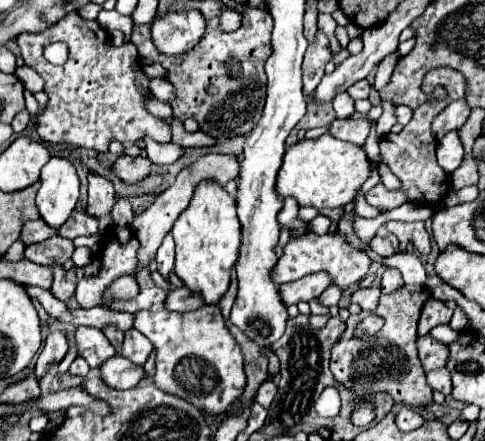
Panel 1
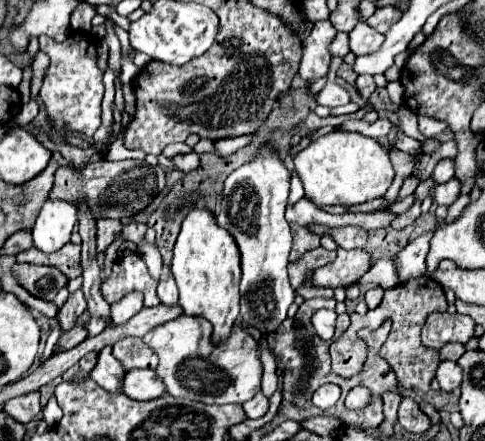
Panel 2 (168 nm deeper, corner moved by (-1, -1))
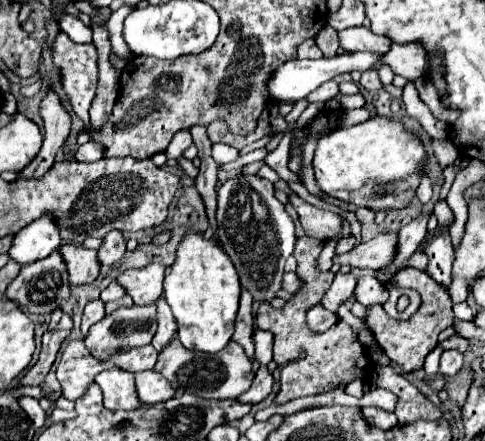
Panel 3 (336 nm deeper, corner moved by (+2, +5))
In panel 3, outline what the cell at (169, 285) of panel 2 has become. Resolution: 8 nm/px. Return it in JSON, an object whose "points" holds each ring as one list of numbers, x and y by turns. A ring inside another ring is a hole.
{"points":[[163,296,157,300,157,306,159,306,159,330,157,330,151,344,157,352,161,352,173,340,173,336,177,332,177,326,175,326,175,320,173,320,173,312,169,312,169,306,165,304]]}

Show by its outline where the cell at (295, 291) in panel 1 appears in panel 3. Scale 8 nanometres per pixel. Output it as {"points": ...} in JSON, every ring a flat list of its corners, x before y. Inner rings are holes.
{"points":[[397,232,377,234,373,240,359,244,347,254,335,256,337,264,347,264,353,268,377,270,387,266,397,256]]}

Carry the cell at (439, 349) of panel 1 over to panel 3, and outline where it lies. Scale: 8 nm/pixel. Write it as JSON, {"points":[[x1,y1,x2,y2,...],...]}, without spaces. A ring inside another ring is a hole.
{"points":[[455,334,455,336,447,338,447,340,443,340,439,346,441,346,443,350,449,350,449,348,453,348,453,350,465,352,465,350,467,350,467,346,469,346,469,340,467,340,467,338,463,338,463,336,459,336,459,334]]}

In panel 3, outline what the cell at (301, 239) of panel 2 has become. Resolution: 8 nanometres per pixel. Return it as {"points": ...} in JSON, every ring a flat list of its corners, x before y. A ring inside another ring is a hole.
{"points":[[285,204,285,208,297,226,297,242,295,242,293,256,297,260,295,274,301,280,301,288,293,294,293,298,287,300,287,304,283,308,259,306,259,310,257,310,257,326,261,330,269,330,273,334,273,338,275,338,273,360,277,362,277,366,281,366,281,392,275,398,275,404,285,404,299,396,327,392,331,388,337,388,341,380,345,380,347,384,357,376,367,380,367,366,369,366,369,374,371,374,371,360,367,360,367,350,361,342,357,342,357,338,353,336,353,330,347,324,335,324,323,334,309,330,305,314,309,308,319,304,325,290,333,282,333,272,317,270,317,256,323,250,323,242,305,236,295,208,291,204]]}

